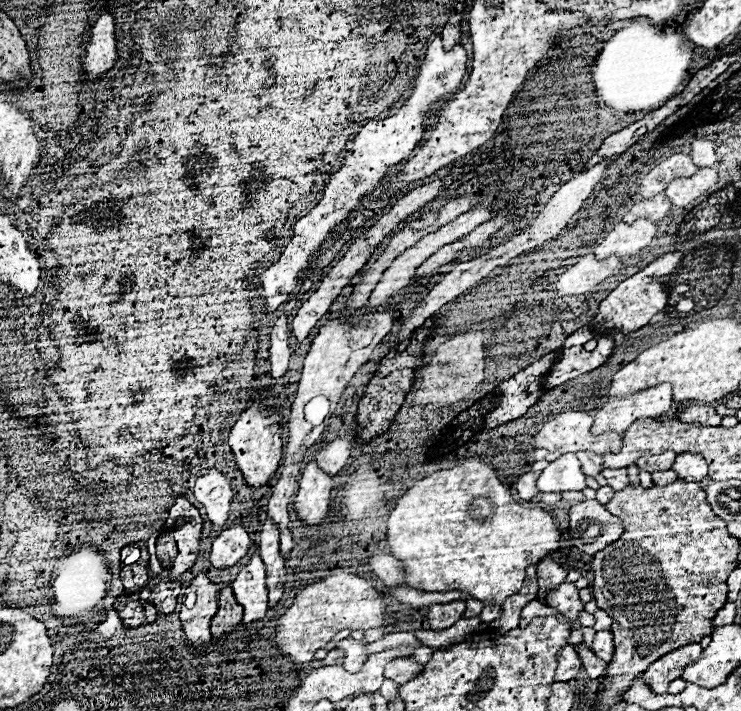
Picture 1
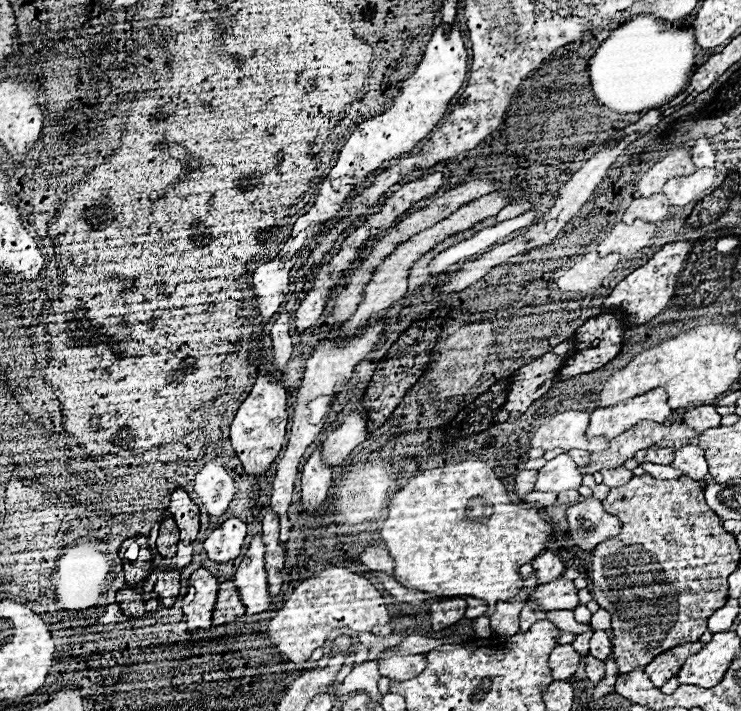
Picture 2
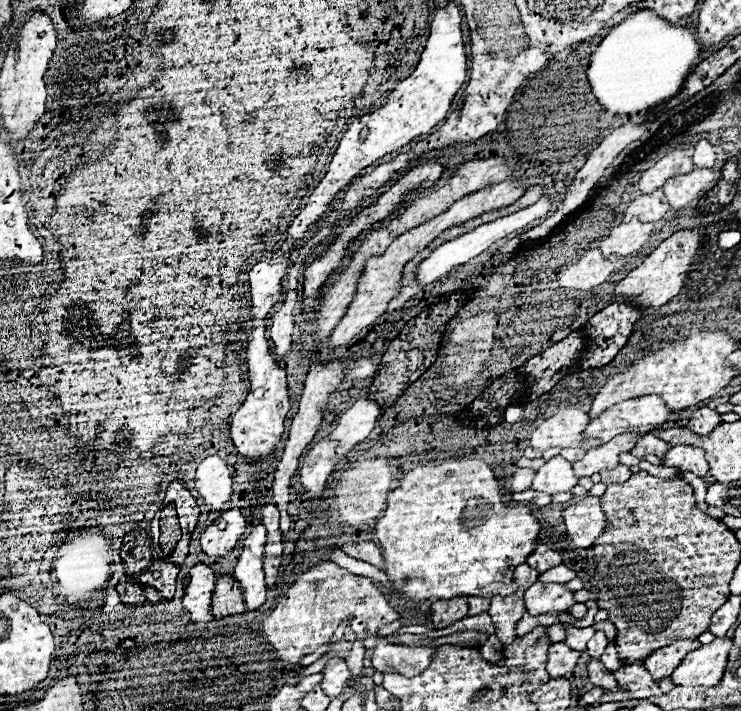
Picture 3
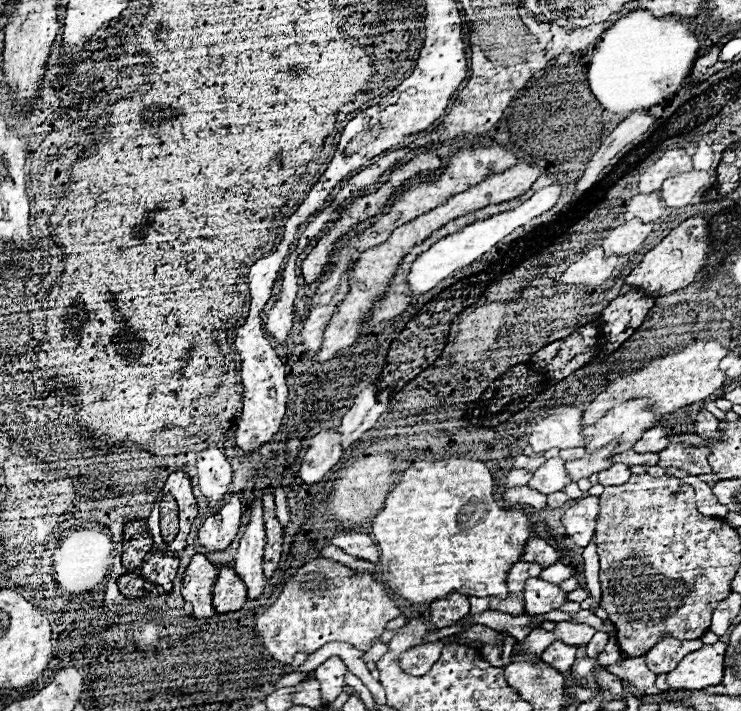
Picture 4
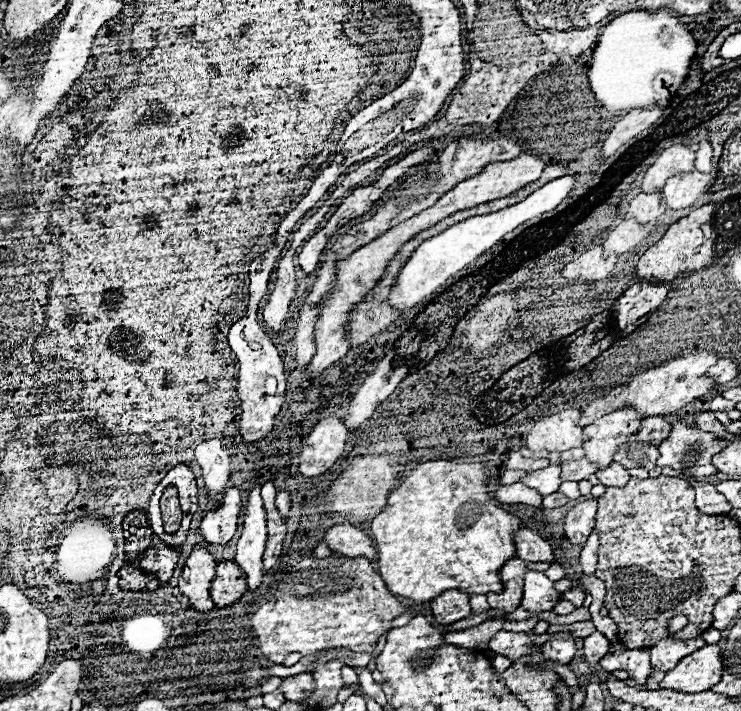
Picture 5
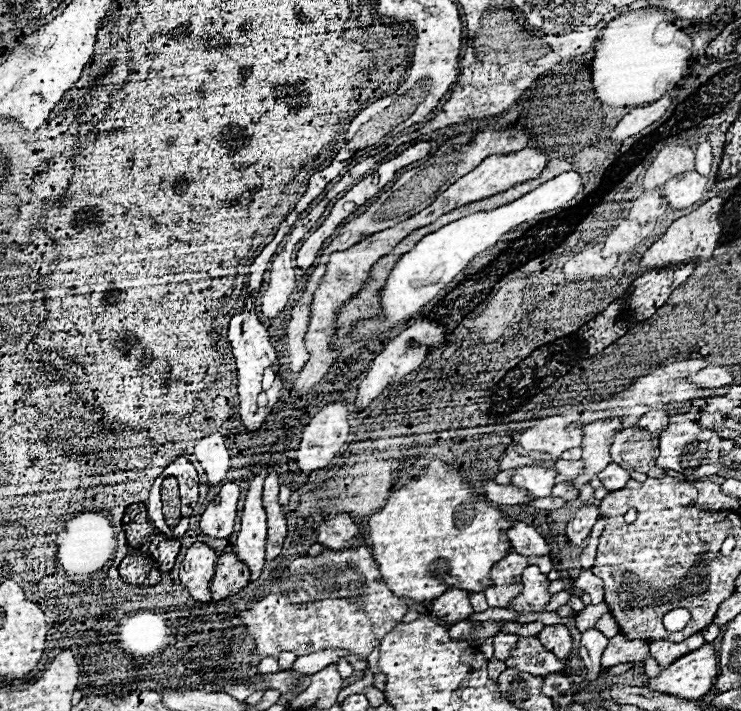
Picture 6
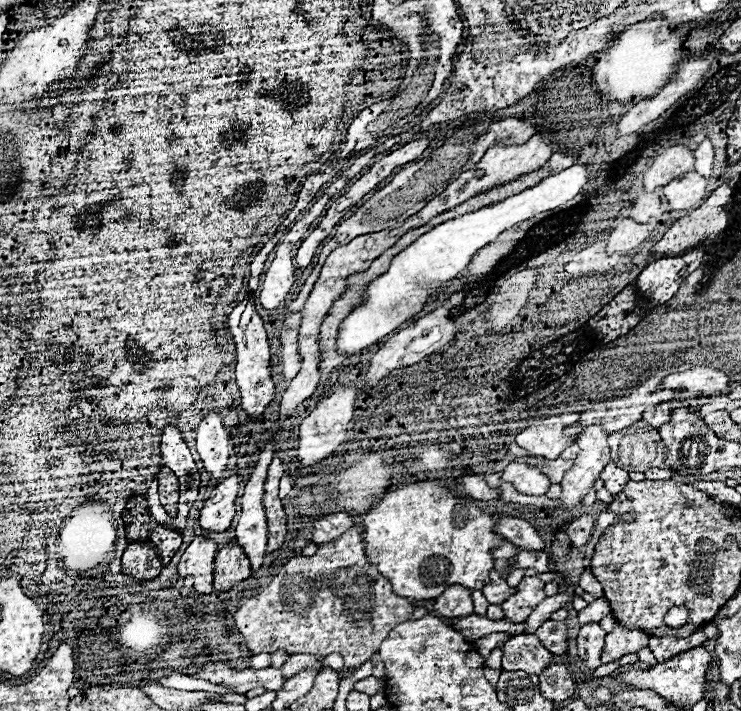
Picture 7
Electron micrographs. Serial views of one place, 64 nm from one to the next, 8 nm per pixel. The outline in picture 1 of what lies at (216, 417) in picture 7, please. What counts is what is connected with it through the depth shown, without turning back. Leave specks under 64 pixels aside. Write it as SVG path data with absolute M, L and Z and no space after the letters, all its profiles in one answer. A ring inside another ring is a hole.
M218 472L212 476L200 476L194 486L196 500L204 506L208 518L214 526L224 526L230 510L230 502L234 500L234 490L226 474Z

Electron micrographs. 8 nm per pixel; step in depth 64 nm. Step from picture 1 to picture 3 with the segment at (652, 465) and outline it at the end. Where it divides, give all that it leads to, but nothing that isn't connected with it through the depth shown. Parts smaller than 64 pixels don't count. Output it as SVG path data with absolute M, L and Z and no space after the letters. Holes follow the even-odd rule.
M648 432L648 434L644 434L644 436L636 442L636 446L632 448L632 454L634 454L634 456L656 454L656 456L662 458L662 452L668 452L668 450L670 450L670 444L668 444L668 442L660 440L654 432Z

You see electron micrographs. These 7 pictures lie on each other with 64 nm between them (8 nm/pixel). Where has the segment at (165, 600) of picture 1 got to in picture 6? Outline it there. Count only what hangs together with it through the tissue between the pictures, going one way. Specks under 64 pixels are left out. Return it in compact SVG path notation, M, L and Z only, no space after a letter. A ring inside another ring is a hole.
M162 532L152 536L152 540L148 544L148 552L150 552L150 556L154 556L154 560L158 560L162 572L172 570L174 558L178 556L178 550L180 550L180 540L166 538Z

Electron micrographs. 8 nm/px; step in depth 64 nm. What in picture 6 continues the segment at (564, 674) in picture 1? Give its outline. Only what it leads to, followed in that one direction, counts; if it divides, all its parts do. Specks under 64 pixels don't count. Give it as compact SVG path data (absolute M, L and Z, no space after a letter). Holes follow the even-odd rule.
M554 624L554 626L544 626L542 632L538 634L540 642L548 652L558 656L560 660L570 656L572 650L572 636L564 624Z

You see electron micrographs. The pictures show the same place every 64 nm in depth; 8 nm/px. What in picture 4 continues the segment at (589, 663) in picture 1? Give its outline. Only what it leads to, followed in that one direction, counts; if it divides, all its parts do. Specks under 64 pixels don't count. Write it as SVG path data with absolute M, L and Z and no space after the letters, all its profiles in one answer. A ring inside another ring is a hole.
M598 668L598 672L596 672L596 682L598 682L598 686L600 686L600 688L610 690L612 694L624 694L624 692L626 692L626 690L624 690L622 680L620 680L618 676L614 676L614 674L606 672L604 668Z

